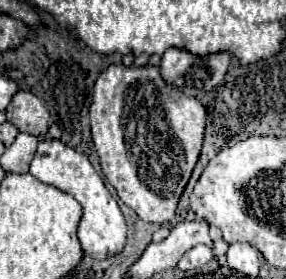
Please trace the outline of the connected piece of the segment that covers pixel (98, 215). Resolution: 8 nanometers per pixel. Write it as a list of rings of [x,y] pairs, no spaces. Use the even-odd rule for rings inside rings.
[[[58,139],[38,141],[36,155],[30,163],[30,173],[46,185],[52,185],[68,195],[72,195],[82,205],[82,219],[78,225],[78,239],[84,253],[90,253],[96,259],[104,259],[106,255],[118,253],[126,245],[126,221],[116,199],[106,189],[102,177],[90,165],[84,153],[74,151]]]

